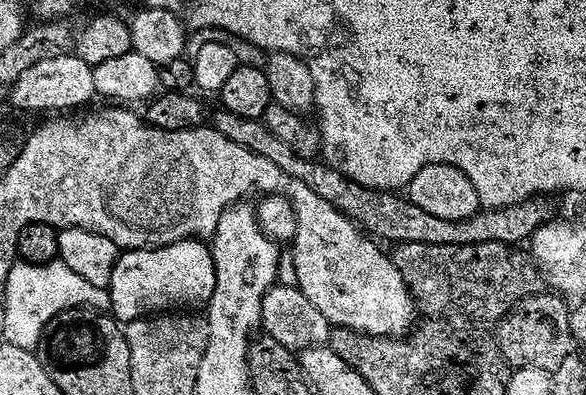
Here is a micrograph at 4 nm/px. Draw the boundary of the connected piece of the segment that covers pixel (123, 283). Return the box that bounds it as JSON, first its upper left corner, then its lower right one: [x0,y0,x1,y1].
[109,241,211,325]

